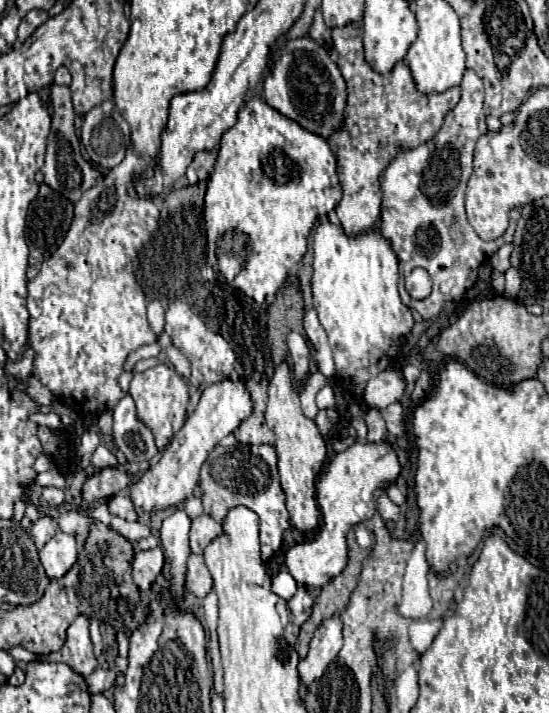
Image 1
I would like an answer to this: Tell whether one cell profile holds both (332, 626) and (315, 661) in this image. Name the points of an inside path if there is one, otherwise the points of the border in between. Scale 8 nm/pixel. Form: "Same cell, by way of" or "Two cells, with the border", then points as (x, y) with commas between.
Same cell, by way of (318, 662)

